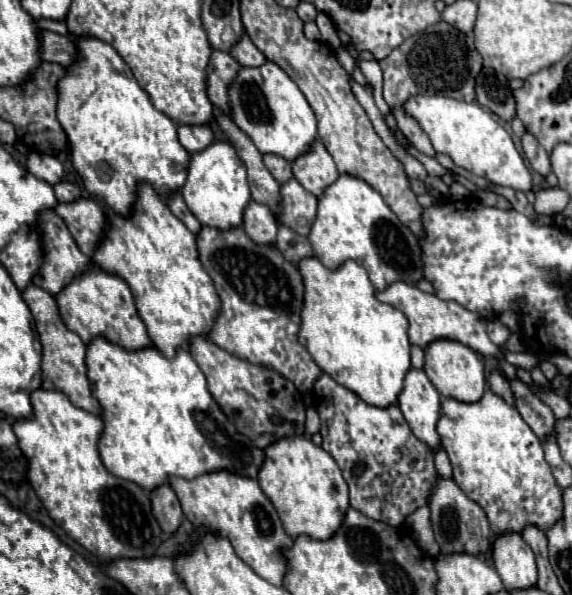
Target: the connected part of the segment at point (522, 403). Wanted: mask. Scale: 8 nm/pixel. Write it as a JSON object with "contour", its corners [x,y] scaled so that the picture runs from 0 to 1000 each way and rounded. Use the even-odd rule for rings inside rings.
{"contour":[[[890,637],[897,667],[900,667],[900,687],[914,701],[914,708],[932,721],[939,734],[956,734],[970,731],[967,724],[967,691],[960,681],[953,681],[914,640],[907,637]]]}

